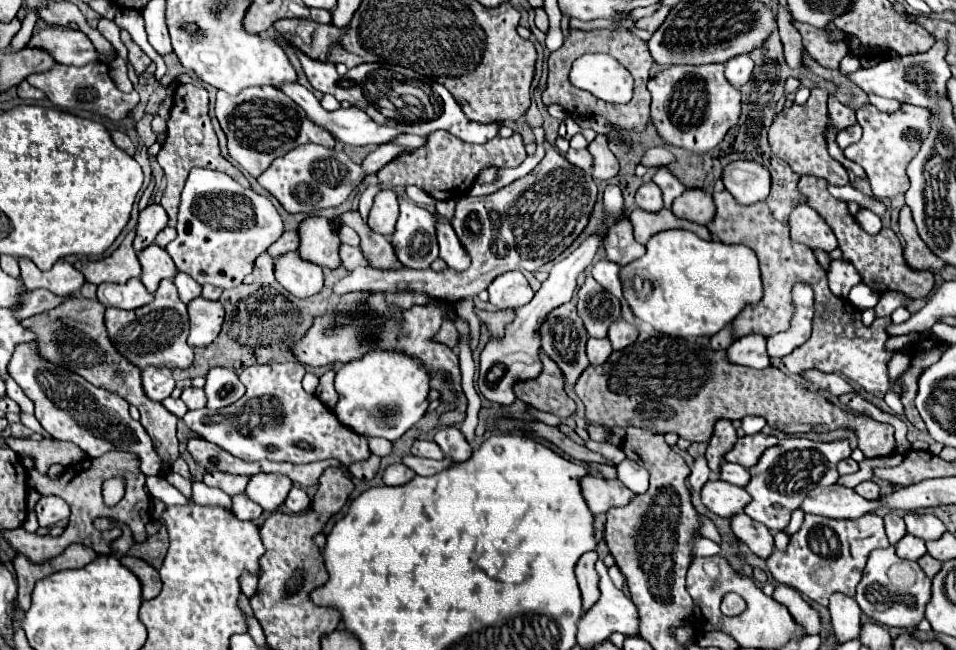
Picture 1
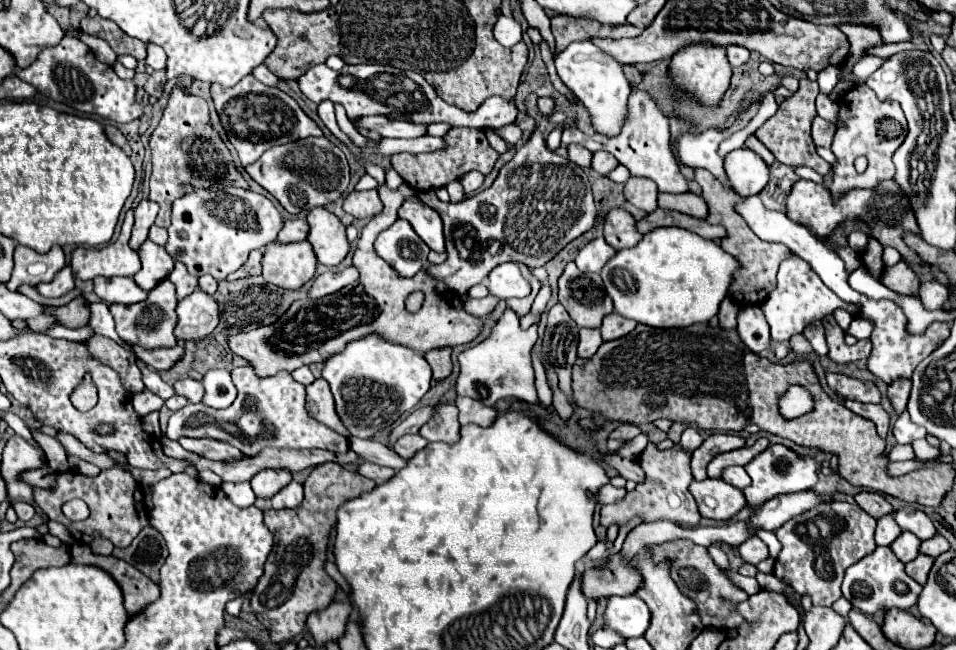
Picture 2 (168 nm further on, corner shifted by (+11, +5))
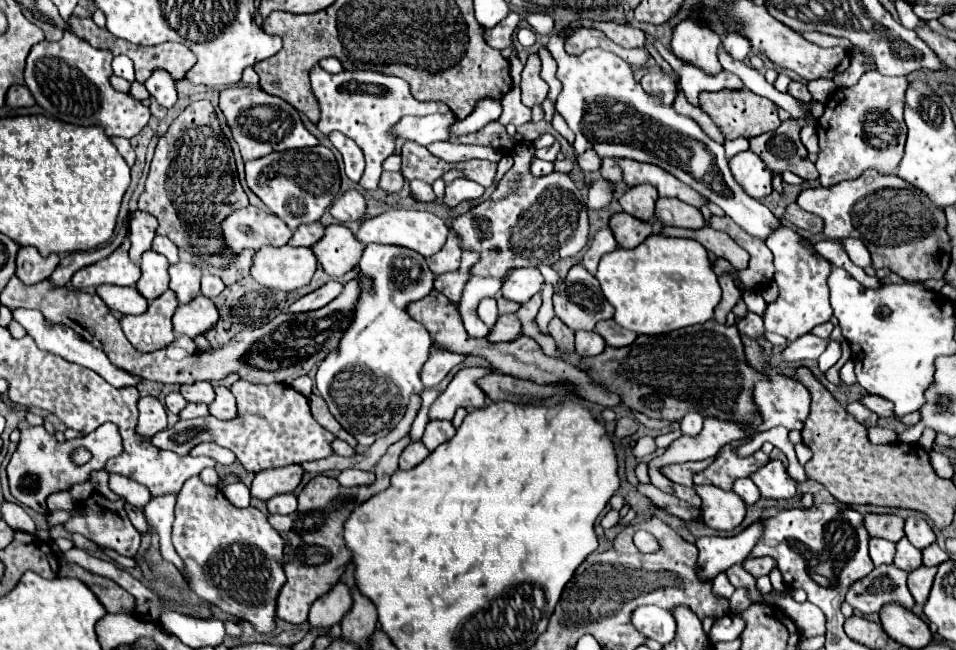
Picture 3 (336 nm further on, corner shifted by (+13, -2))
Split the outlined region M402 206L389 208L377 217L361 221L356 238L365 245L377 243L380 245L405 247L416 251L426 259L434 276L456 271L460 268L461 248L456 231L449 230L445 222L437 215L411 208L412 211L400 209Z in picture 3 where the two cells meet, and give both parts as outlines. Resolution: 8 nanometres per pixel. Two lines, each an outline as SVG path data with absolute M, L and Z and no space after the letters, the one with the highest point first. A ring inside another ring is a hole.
M401 207L389 208L377 217L361 221L362 224L358 229L358 233L355 234L356 238L365 245L377 243L405 247L405 249L416 251L424 258L439 253L449 232L445 222L430 212L423 212L414 208L411 208L412 211L406 211L406 209L400 209Z
M449 230L446 242L439 253L426 257L426 265L434 276L456 271L460 268L461 248L456 231Z

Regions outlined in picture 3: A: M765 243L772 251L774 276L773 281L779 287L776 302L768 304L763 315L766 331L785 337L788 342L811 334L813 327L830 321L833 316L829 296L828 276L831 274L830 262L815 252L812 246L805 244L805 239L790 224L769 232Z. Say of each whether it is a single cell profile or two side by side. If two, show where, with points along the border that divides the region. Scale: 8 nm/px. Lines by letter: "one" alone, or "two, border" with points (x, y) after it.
A: one

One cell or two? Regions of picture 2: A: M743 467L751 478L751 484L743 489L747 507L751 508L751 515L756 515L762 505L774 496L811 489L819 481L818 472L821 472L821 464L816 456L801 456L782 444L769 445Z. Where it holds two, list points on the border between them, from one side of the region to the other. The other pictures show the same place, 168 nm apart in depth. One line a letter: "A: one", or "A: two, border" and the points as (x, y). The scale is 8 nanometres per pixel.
A: one

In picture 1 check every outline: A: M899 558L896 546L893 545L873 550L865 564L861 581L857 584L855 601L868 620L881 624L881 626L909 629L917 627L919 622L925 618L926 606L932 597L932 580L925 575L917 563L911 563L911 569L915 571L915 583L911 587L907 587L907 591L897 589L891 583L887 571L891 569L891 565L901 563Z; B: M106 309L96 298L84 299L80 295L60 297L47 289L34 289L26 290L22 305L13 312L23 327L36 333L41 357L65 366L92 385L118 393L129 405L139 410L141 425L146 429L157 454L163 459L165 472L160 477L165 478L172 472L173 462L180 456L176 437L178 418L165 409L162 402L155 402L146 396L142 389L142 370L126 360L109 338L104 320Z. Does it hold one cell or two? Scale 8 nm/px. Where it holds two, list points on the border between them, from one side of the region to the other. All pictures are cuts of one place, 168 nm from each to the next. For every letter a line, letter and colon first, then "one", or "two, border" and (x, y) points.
A: one
B: two, border (68, 299), (57, 306), (35, 313), (21, 321)

